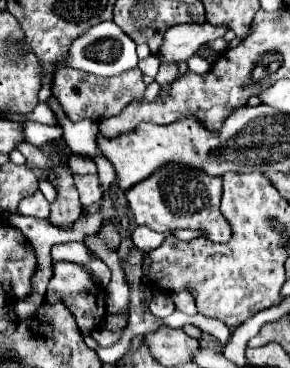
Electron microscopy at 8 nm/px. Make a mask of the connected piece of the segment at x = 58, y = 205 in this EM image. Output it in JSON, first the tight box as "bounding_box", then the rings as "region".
{"bounding_box":[48,165,82,229],"region":[[[58,165],[54,167],[54,171],[58,175],[58,197],[52,203],[48,221],[56,227],[70,229],[72,223],[80,217],[82,205],[78,201],[78,193],[74,193],[74,179],[72,179],[70,169]]]}

